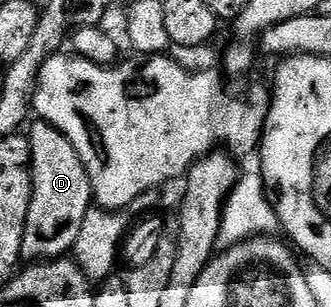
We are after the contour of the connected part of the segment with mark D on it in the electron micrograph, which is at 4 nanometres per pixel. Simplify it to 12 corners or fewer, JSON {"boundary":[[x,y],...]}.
{"boundary":[[30,125],[27,262],[74,249],[93,207],[73,142]]}

